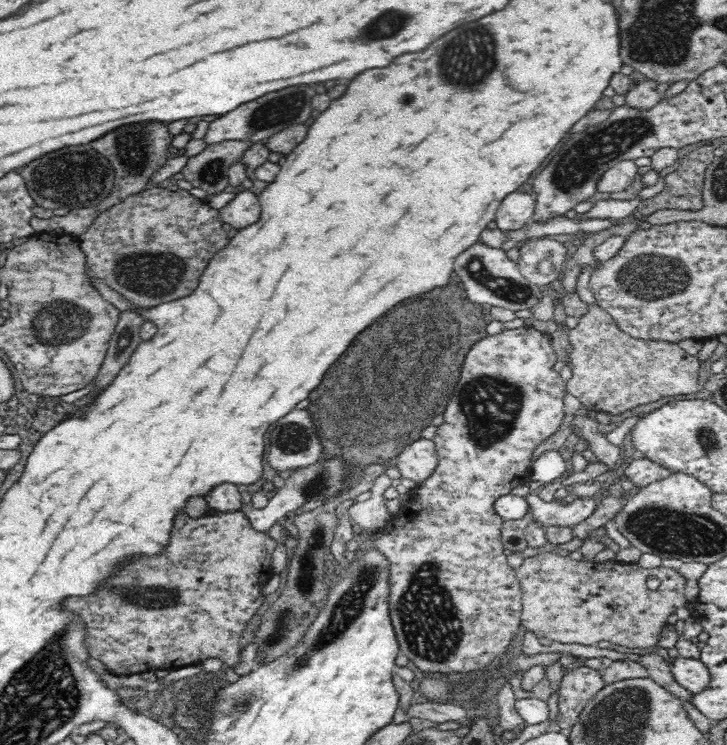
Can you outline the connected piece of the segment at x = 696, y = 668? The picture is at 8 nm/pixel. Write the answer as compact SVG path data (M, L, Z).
M680 656L673 659L667 657L667 659L672 666L672 675L676 682L688 692L695 695L708 686L710 672L700 659Z

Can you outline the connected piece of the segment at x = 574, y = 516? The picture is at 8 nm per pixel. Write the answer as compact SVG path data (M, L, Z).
M535 492L526 496L532 508L532 518L546 530L549 527L574 527L586 520L595 510L597 504L591 497L578 498L564 505L556 500L544 502Z

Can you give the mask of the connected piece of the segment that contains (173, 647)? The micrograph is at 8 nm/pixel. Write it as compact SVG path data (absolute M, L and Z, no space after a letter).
M241 509L228 512L211 512L204 514L200 518L191 518L184 511L178 511L176 518L174 518L174 528L170 532L168 544L163 547L159 555L155 557L150 556L134 556L128 564L124 564L122 570L118 570L114 576L110 576L96 594L90 596L70 596L62 600L62 608L72 612L78 620L80 620L85 630L85 647L92 661L96 663L99 669L107 671L112 675L134 675L141 674L145 671L159 672L165 670L170 672L178 670L183 666L190 666L202 663L208 658L218 658L229 666L234 667L240 660L240 636L242 631L246 628L246 624L252 616L264 605L267 604L268 599L262 595L262 588L268 580L273 576L272 571L272 552L278 543L272 540L264 532L256 531L250 523L250 519Z

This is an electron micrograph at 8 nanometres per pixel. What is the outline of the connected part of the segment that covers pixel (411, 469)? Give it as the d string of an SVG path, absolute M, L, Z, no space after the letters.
M420 438L416 442L406 444L397 460L401 478L409 478L420 484L434 474L438 465L438 454L433 440Z

